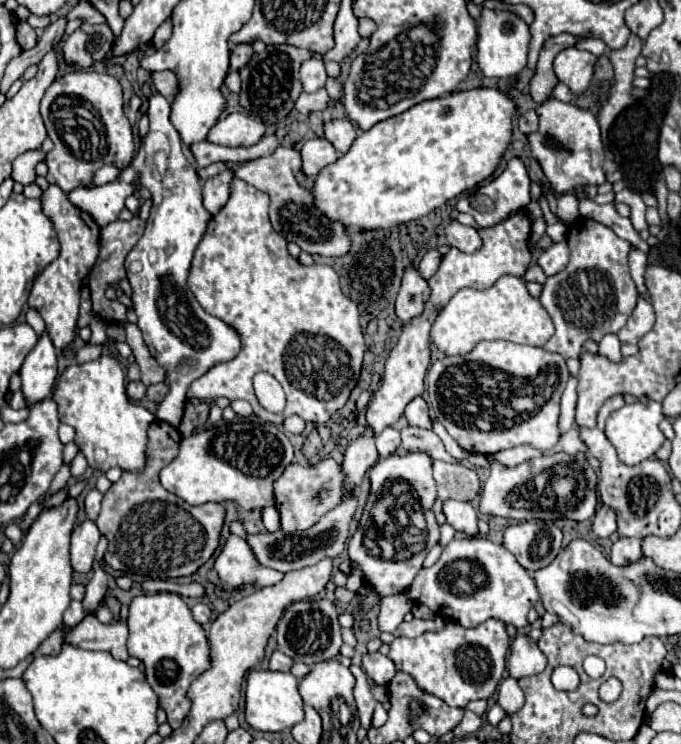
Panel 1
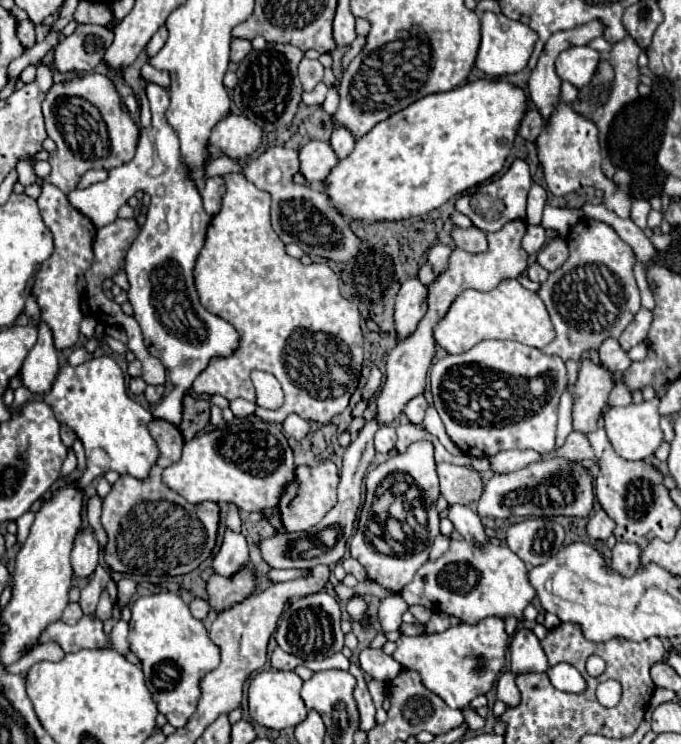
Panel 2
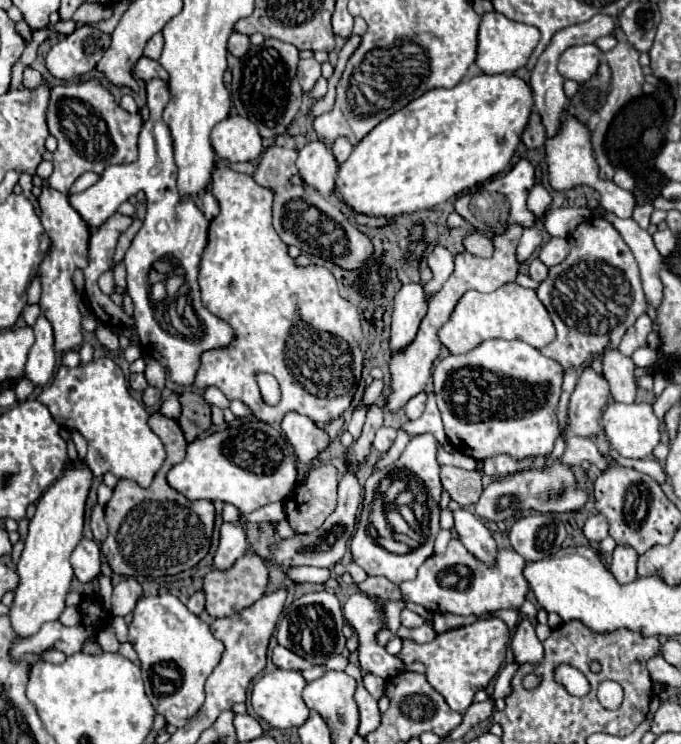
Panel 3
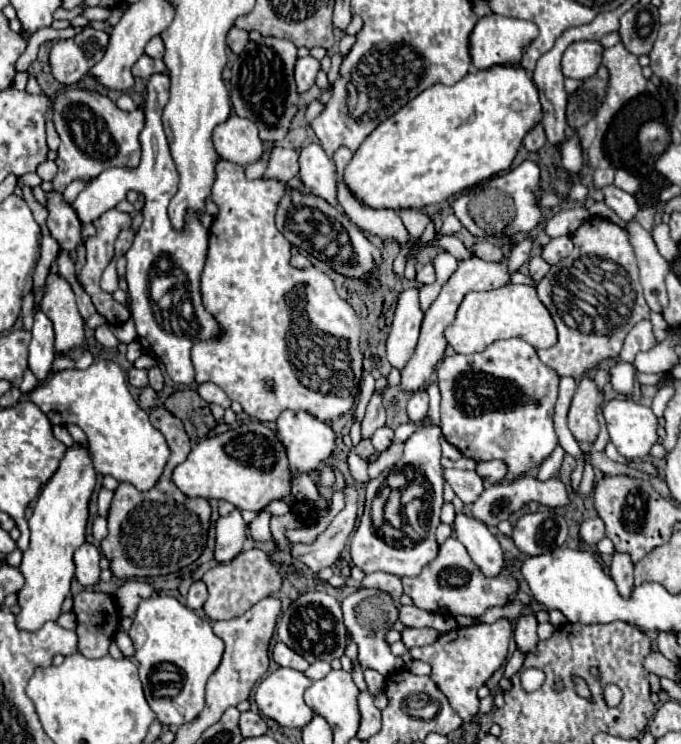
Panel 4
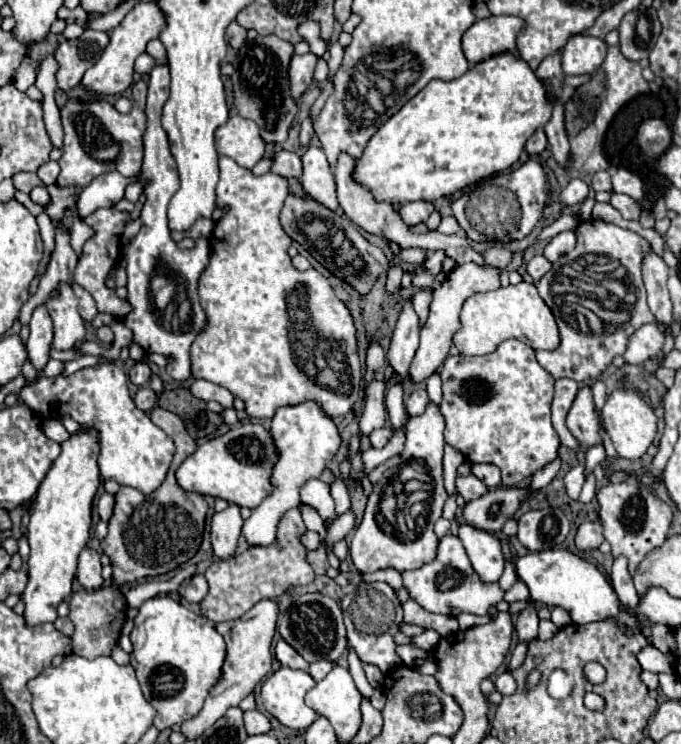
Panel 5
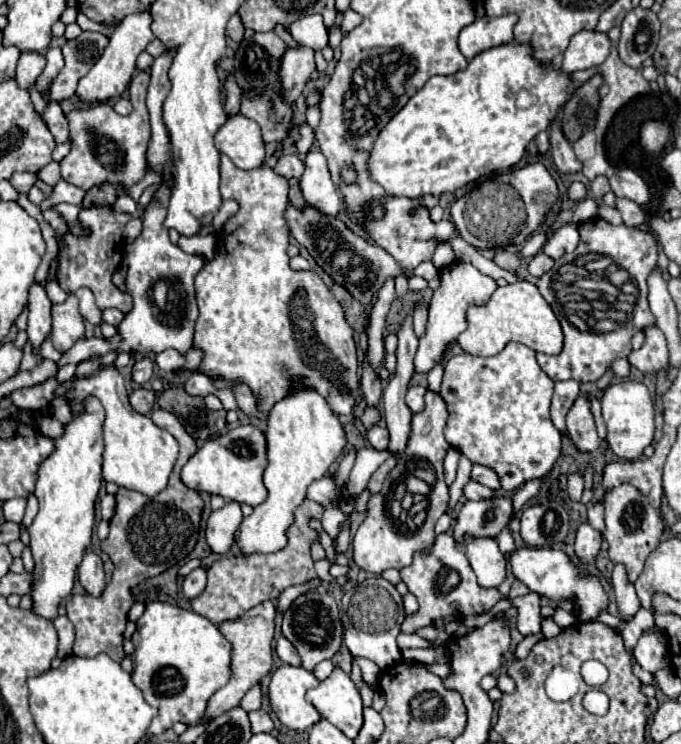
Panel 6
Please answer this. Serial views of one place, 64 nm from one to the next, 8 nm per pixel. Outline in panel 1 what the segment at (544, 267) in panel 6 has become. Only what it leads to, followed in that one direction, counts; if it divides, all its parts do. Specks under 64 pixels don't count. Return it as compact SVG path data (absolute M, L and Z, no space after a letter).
M532 264L528 270L526 270L526 274L524 274L524 280L530 280L530 282L540 282L540 284L544 284L546 282L546 274L544 274L544 270L538 266L538 264Z

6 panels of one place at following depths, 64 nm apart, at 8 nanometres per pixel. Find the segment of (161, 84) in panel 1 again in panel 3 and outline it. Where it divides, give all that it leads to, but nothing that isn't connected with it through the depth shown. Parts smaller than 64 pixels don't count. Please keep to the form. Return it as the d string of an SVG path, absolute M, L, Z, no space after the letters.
M142 56L140 60L138 60L138 64L134 66L134 78L140 78L140 80L144 80L144 82L148 82L148 80L152 80L152 78L168 78L168 74L166 74L166 70L160 66L160 62L158 60L152 60L152 58L146 58L146 56Z

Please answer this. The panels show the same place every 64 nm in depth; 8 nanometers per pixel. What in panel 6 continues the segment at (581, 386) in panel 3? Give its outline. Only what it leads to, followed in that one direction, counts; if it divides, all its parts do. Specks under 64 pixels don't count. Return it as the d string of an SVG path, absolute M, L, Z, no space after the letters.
M578 396L574 406L566 416L568 436L580 452L596 452L602 440L596 434L596 424L590 412L590 402L584 396Z

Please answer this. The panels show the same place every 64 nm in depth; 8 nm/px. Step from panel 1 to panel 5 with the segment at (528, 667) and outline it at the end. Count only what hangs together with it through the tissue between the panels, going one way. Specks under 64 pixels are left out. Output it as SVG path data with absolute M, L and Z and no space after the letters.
M530 602L516 620L516 632L522 642L530 642L538 636L538 610L536 604Z

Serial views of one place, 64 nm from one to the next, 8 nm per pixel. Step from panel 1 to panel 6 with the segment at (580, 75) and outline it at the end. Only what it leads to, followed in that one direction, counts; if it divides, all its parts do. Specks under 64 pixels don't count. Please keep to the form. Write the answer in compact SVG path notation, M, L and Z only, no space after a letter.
M580 30L572 36L568 50L564 52L562 70L572 74L576 70L586 70L592 66L600 66L612 48L612 40L606 32L598 30Z

